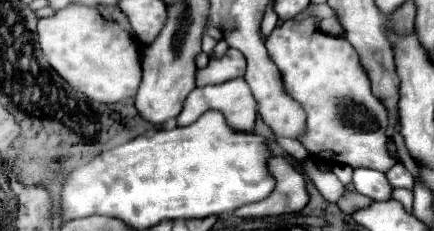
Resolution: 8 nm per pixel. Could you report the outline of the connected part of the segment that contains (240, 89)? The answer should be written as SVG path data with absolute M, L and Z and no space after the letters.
M234 78L216 86L194 88L184 102L178 126L186 126L198 120L206 110L220 110L236 130L252 130L256 122L256 100L244 78Z

